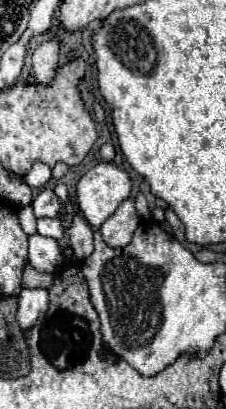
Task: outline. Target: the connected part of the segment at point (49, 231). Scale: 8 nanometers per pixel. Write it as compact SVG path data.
M38 219L38 233L42 237L52 237L52 239L62 239L64 229L60 219Z

